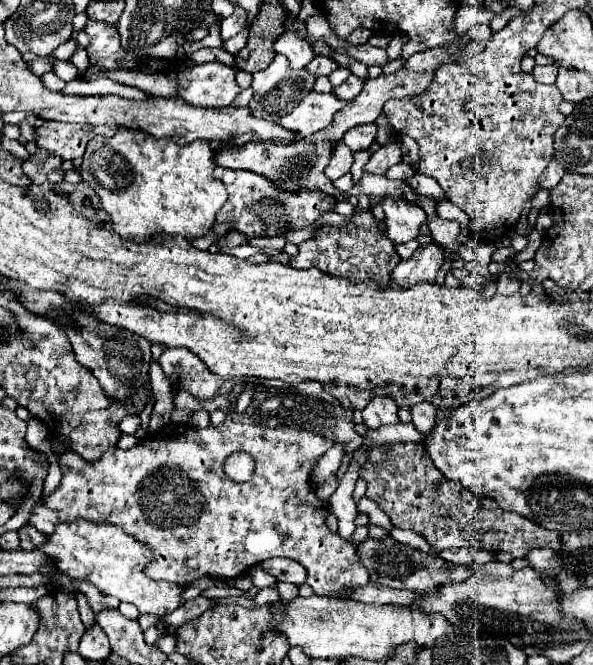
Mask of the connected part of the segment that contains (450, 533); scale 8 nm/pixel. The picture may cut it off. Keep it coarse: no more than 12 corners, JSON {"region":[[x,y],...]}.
{"region":[[422,443],[368,451],[360,477],[434,549],[508,551],[562,535],[450,483]]}

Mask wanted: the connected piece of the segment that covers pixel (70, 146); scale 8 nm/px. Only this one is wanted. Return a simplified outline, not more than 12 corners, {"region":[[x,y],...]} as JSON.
{"region":[[44,121],[36,145],[60,159],[78,159],[110,127],[70,127]]}

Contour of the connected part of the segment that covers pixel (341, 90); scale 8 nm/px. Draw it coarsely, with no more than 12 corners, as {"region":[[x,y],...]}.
{"region":[[350,75],[334,87],[338,99],[350,101],[362,91],[364,81]]}

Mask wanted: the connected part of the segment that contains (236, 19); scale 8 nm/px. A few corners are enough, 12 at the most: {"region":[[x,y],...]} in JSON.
{"region":[[236,7],[234,15],[226,17],[220,25],[222,41],[242,31],[246,11]]}

